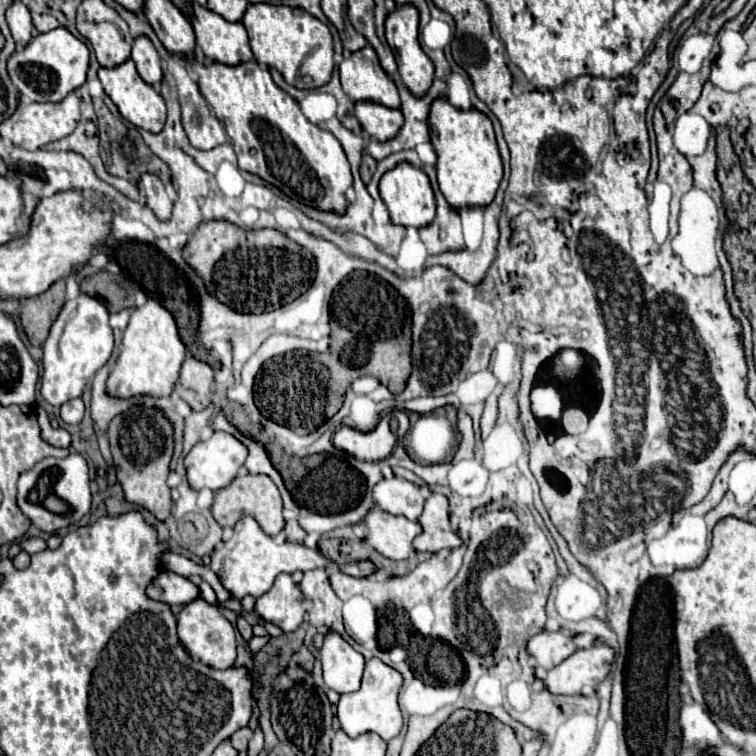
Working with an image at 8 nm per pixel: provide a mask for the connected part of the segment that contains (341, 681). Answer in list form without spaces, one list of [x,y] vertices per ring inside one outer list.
[[[326,634],[320,650],[320,660],[326,688],[338,694],[348,694],[360,688],[360,678],[366,660],[348,642],[344,642],[340,634]]]

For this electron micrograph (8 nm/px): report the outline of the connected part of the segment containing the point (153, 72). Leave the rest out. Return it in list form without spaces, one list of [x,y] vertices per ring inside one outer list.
[[[140,36],[136,38],[134,42],[134,48],[132,48],[132,60],[136,64],[136,70],[138,74],[142,76],[142,80],[154,88],[158,88],[164,80],[164,72],[162,72],[162,64],[160,64],[160,56],[154,48],[154,44],[146,38],[146,36]]]

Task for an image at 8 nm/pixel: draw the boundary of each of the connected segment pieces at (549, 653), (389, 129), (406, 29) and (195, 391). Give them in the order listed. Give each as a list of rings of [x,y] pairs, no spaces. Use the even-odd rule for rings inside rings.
[[[540,632],[528,640],[526,652],[536,660],[544,670],[558,666],[574,652],[574,642],[570,634],[564,632]]]
[[[356,104],[356,118],[376,142],[394,140],[404,124],[402,112],[380,108],[380,104]]]
[[[396,6],[386,18],[386,42],[392,48],[396,62],[398,62],[398,72],[404,80],[404,86],[418,98],[422,98],[434,80],[434,64],[432,60],[424,54],[418,42],[418,12],[412,6]]]
[[[186,356],[180,368],[176,392],[192,410],[202,410],[210,404],[212,380],[214,380],[214,370],[206,362]]]

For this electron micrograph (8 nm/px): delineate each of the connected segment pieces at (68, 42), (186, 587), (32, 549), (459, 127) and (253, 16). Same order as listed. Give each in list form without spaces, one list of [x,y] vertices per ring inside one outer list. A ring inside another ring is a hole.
[[[56,28],[32,38],[28,46],[16,50],[8,60],[8,72],[12,82],[18,86],[20,94],[32,102],[60,102],[72,90],[86,82],[86,72],[90,66],[88,46],[72,36],[66,28]]]
[[[160,570],[158,576],[148,584],[146,594],[148,594],[148,598],[160,600],[160,602],[164,602],[168,606],[188,604],[188,602],[196,600],[198,586],[194,586],[188,578],[184,578],[180,574]]]
[[[26,538],[20,542],[20,548],[28,554],[36,554],[36,552],[46,550],[46,542],[42,538]]]
[[[434,100],[430,138],[438,156],[438,184],[452,210],[484,208],[492,204],[502,180],[502,160],[496,146],[492,122],[478,110],[456,110],[448,100]]]
[[[250,4],[242,24],[248,30],[254,58],[260,64],[276,68],[290,86],[300,90],[314,90],[330,82],[334,70],[330,28],[314,16],[308,16],[308,12],[302,8],[294,10],[274,4]]]

